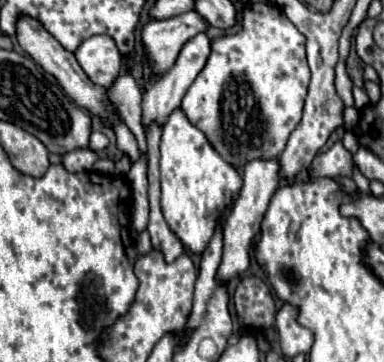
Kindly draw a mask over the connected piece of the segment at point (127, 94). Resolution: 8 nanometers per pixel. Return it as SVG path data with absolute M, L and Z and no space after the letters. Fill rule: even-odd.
M128 71L126 75L118 77L114 85L110 87L108 95L112 97L112 103L120 109L120 115L124 117L124 123L136 137L140 155L146 153L146 137L144 137L144 125L142 125L142 93Z

